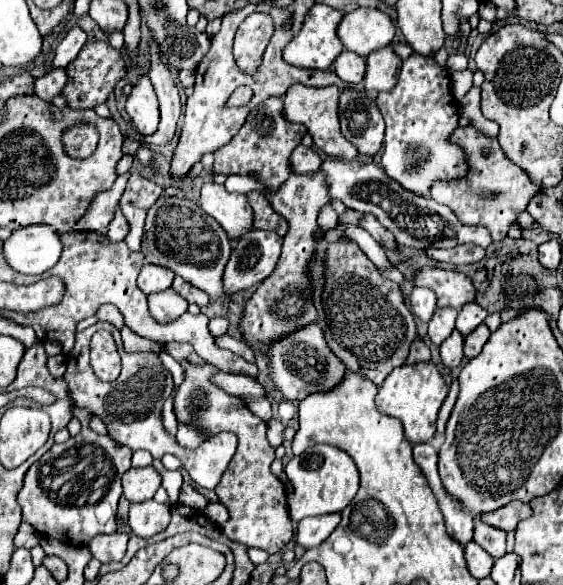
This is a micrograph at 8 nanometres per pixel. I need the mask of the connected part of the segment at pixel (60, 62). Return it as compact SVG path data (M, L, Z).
M74 26L74 28L64 36L64 40L58 44L56 56L54 56L54 60L52 60L52 66L54 66L54 68L68 66L68 64L78 56L78 52L80 52L82 46L86 44L86 40L88 40L88 34L86 34L82 28Z

